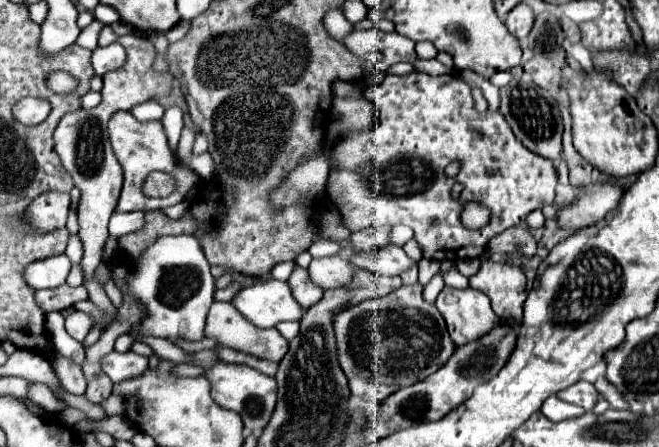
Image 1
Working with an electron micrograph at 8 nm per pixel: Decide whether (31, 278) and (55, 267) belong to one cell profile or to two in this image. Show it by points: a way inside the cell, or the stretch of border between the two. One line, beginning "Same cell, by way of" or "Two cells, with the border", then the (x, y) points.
Same cell, by way of (43, 273)

